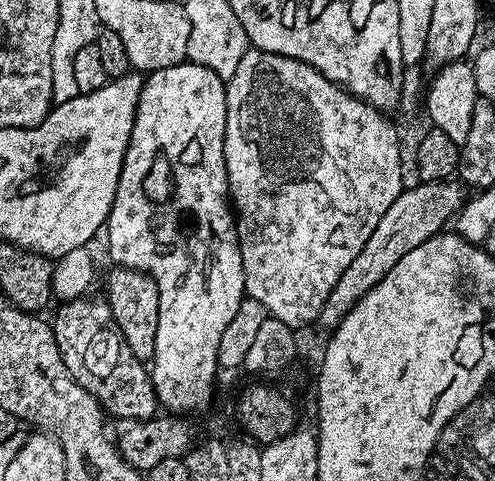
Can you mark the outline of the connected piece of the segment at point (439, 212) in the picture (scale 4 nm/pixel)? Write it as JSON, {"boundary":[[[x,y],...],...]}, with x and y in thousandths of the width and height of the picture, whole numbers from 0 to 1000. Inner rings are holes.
{"boundary":[[[911,370],[891,372],[885,380],[848,376],[842,383],[842,389],[818,387],[796,426],[788,426],[788,435],[772,443],[772,459],[764,459],[756,484],[747,484],[747,501],[731,509],[731,526],[723,526],[723,534],[707,543],[707,559],[699,559],[699,568],[683,576],[667,617],[659,617],[659,634],[651,634],[646,644],[644,678],[677,684],[699,659],[699,651],[715,642],[721,626],[747,609],[756,593],[774,584],[780,568],[788,568],[788,559],[796,559],[796,551],[804,551],[804,543],[812,543],[812,534],[820,534],[828,518],[844,518],[844,509],[853,509],[869,493],[891,486],[899,478],[897,462],[903,455],[907,462],[941,420],[939,383]]]}

